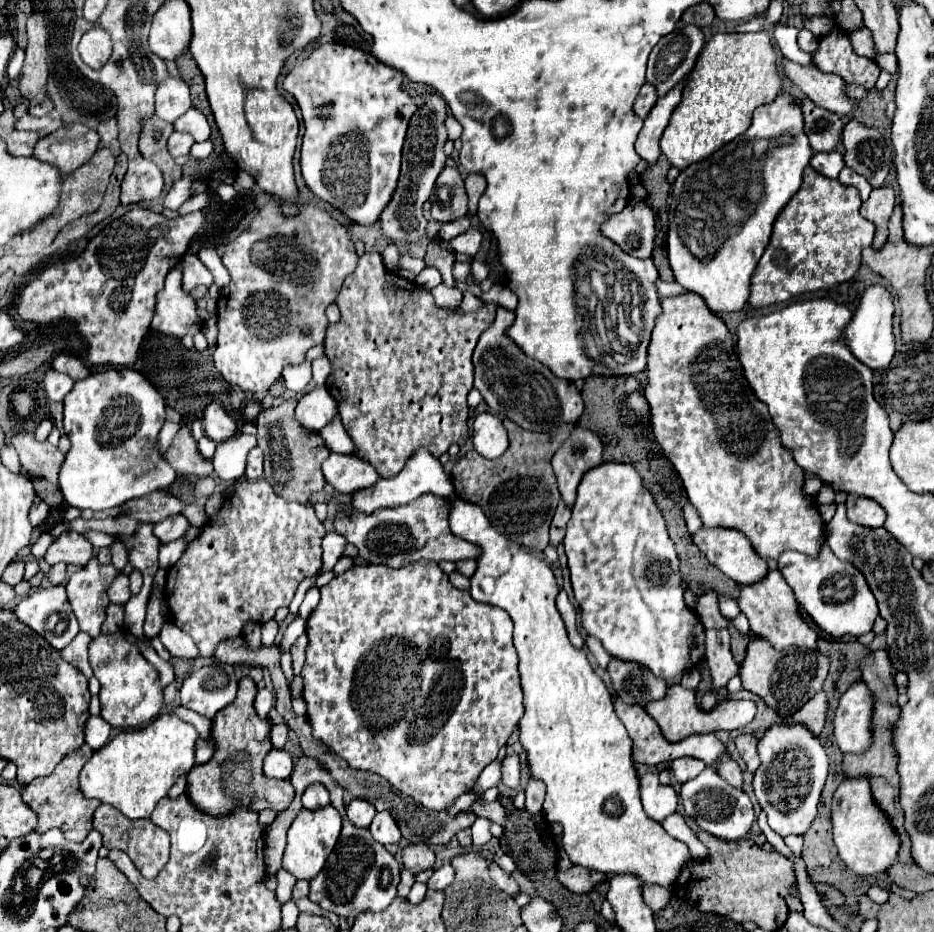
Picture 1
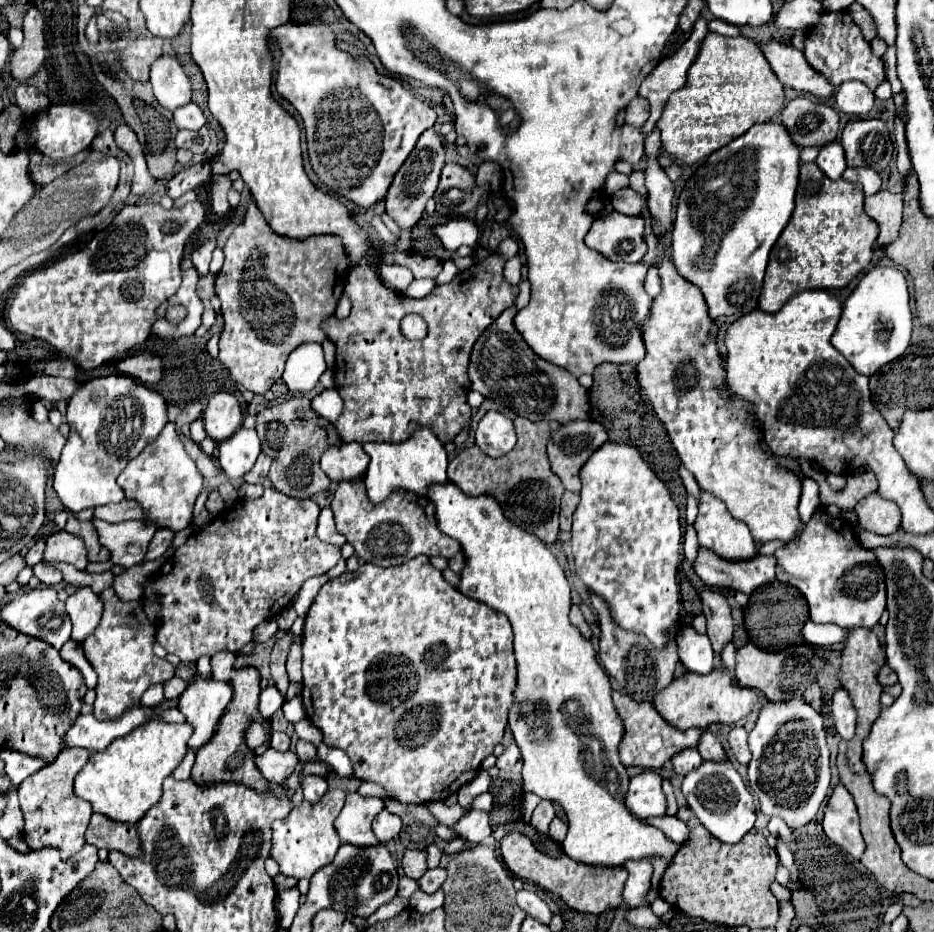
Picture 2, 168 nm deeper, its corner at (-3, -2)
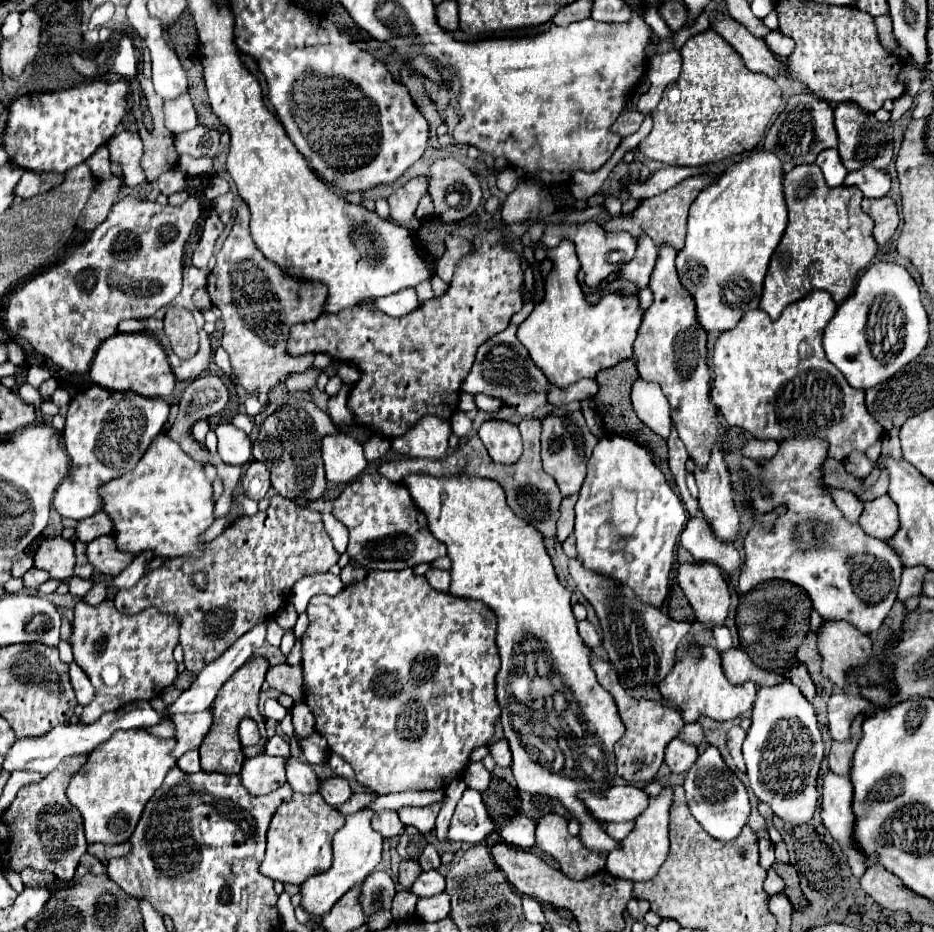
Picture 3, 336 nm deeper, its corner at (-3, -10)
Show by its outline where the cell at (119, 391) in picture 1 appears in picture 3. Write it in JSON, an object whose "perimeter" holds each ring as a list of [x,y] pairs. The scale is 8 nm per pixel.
{"perimeter":[[[98,384],[74,396],[68,406],[64,428],[64,446],[70,458],[70,468],[54,496],[54,508],[58,514],[62,518],[84,520],[94,512],[100,512],[100,486],[130,472],[138,464],[150,442],[166,424],[168,410],[170,406],[162,398],[144,398],[134,392],[108,390]]]}

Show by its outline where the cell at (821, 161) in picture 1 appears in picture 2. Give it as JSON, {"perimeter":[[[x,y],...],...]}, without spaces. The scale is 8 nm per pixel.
{"perimeter":[[[838,142],[826,144],[816,158],[816,164],[820,166],[820,170],[830,178],[830,180],[838,180],[842,176],[842,172],[846,170],[846,158],[844,158],[844,148]]]}

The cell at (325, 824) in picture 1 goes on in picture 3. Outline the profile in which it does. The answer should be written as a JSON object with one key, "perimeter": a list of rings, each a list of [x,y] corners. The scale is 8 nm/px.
{"perimeter":[[[294,794],[290,802],[282,804],[274,814],[268,828],[266,858],[260,864],[260,872],[272,880],[284,884],[304,884],[306,878],[326,872],[332,866],[332,836],[336,828],[342,828],[344,814],[326,804],[320,794],[302,796]]]}

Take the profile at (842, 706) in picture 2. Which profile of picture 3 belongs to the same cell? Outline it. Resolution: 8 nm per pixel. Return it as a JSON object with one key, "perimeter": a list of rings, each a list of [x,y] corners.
{"perimeter":[[[836,690],[828,700],[828,726],[834,740],[844,742],[850,736],[850,724],[856,714],[862,712],[874,714],[882,707],[858,694],[846,694]]]}

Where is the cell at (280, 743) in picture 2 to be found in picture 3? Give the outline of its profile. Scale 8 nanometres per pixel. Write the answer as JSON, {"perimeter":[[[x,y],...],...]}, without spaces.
{"perimeter":[[[272,736],[266,744],[266,754],[288,758],[290,756],[290,744],[282,736]]]}

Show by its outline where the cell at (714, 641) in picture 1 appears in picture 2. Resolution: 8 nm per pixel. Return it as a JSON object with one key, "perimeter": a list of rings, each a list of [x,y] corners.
{"perimeter":[[[698,588],[698,594],[702,598],[706,616],[706,634],[712,642],[714,652],[720,654],[722,646],[733,638],[734,624],[730,616],[730,604],[720,592],[714,592],[710,588]]]}

